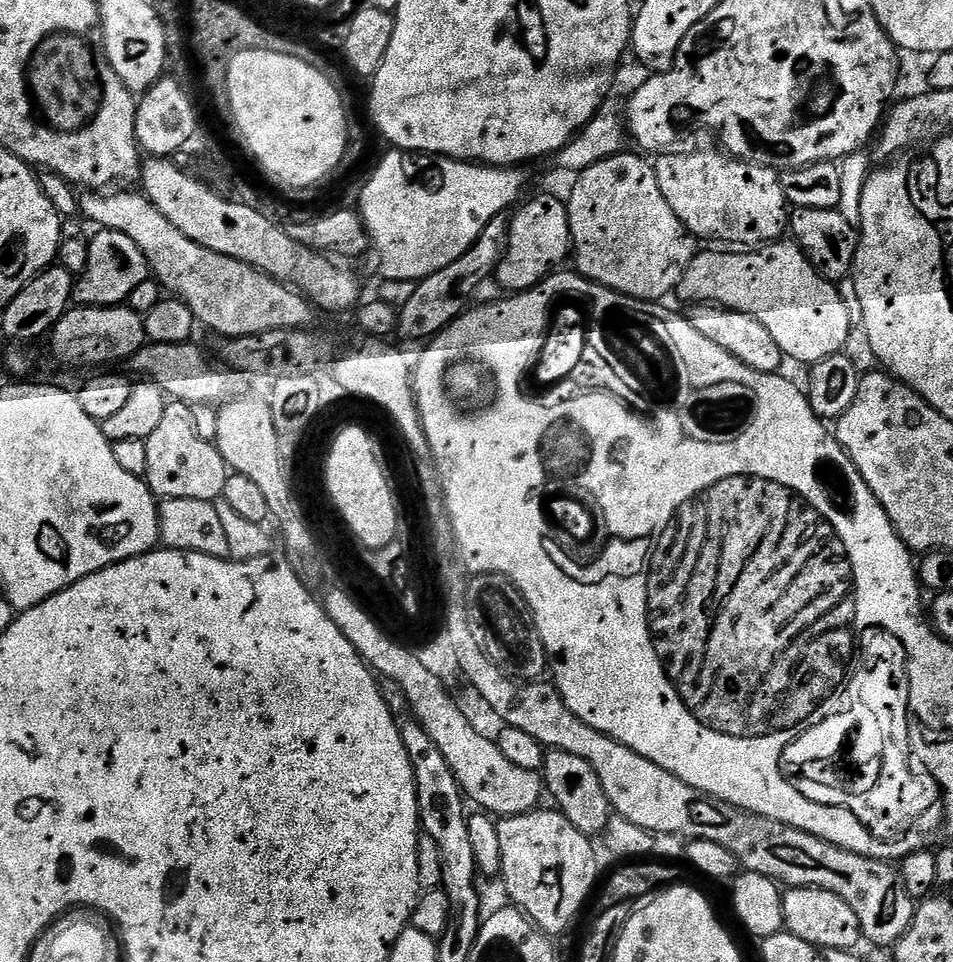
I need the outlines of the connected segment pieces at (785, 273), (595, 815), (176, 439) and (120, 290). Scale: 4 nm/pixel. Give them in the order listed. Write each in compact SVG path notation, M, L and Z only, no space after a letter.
M781 238L751 250L724 251L728 252L693 255L678 287L678 296L684 302L719 304L721 308L758 318L785 357L803 366L817 364L822 358L845 351L844 343L852 332L848 304L836 289L839 287L820 274L799 244Z
M553 748L544 753L542 775L547 795L550 800L552 796L553 802L556 803L553 805L570 822L570 826L574 826L586 837L599 837L614 813L612 811L612 803L606 798L606 790L602 790L602 782L598 782L598 774L592 772L592 767L582 758L578 758L578 754L570 754L561 748Z
M180 400L165 403L162 418L146 440L146 483L157 498L194 498L219 501L224 494L230 469L213 441L198 438L189 405Z
M100 230L95 233L96 237L88 240L88 257L86 258L86 266L84 271L79 273L74 280L74 300L80 306L120 306L127 301L132 290L142 281L149 279L150 269L148 267L148 259L142 254L142 250L138 250L138 246L134 246L134 242L130 242L130 238L126 238L126 234L118 234L117 232L109 232Z

